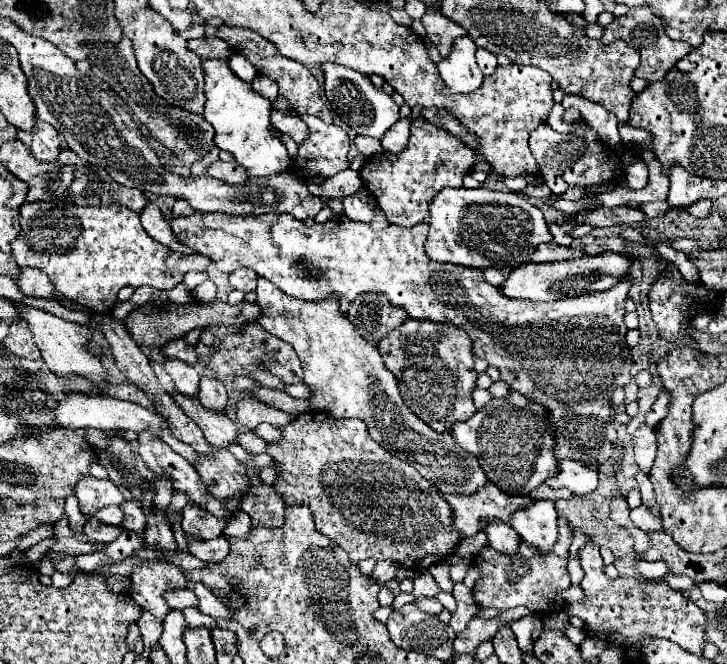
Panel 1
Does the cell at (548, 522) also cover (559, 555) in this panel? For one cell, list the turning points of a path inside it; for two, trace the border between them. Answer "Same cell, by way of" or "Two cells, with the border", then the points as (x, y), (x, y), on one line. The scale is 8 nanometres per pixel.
Two cells, with the border (521, 542), (533, 547), (533, 550), (540, 551), (541, 554), (550, 553), (558, 540), (559, 518)

